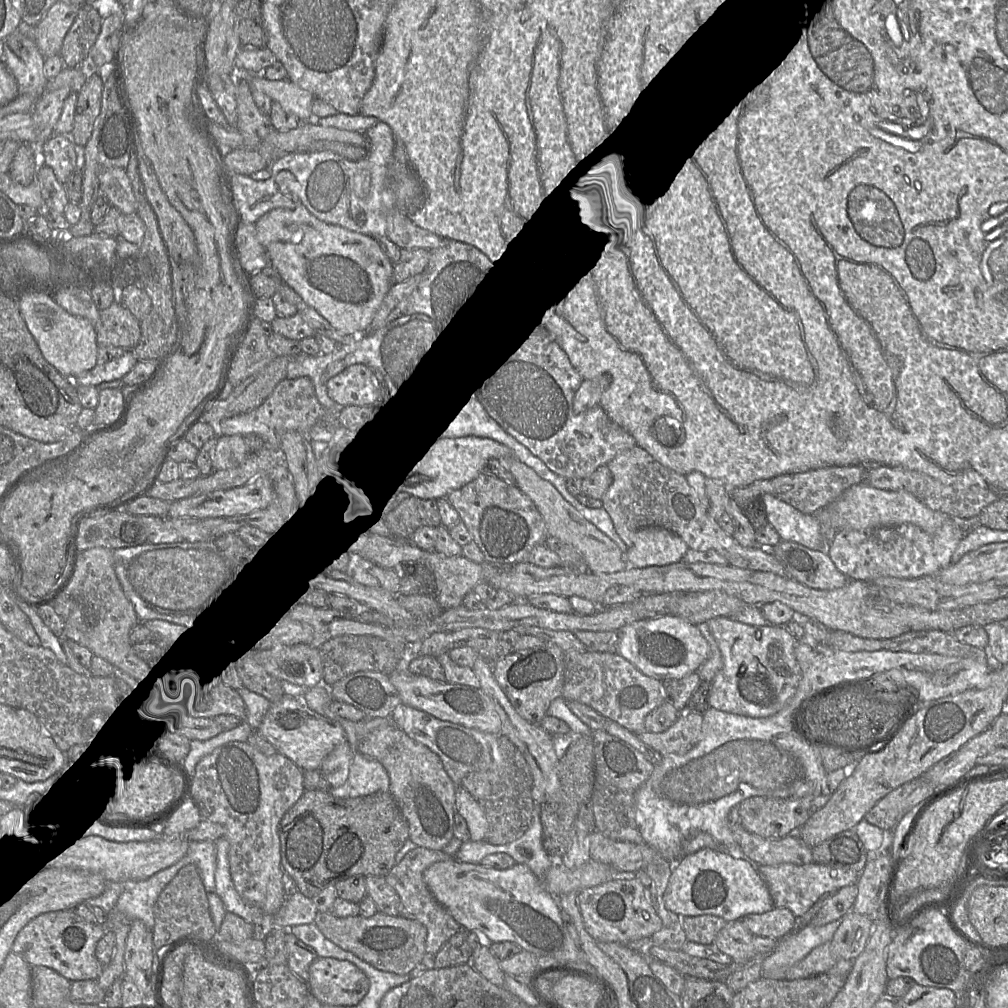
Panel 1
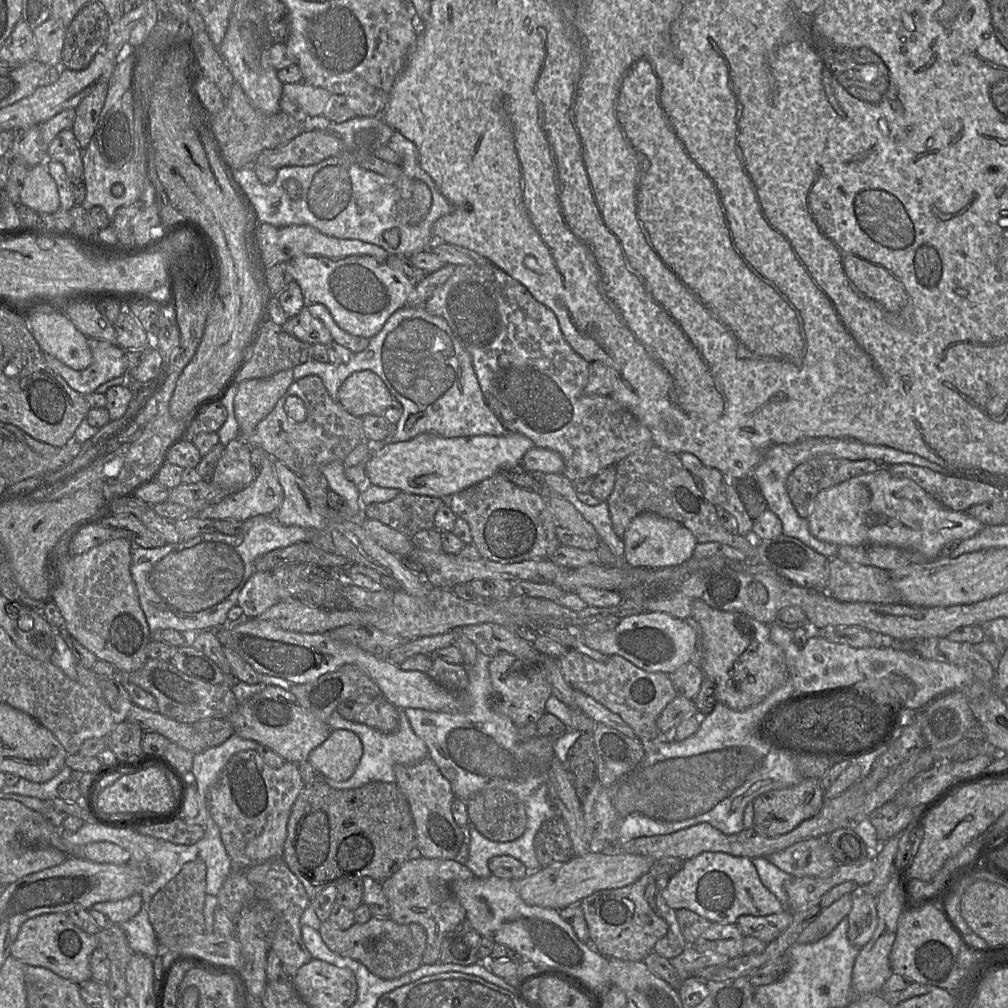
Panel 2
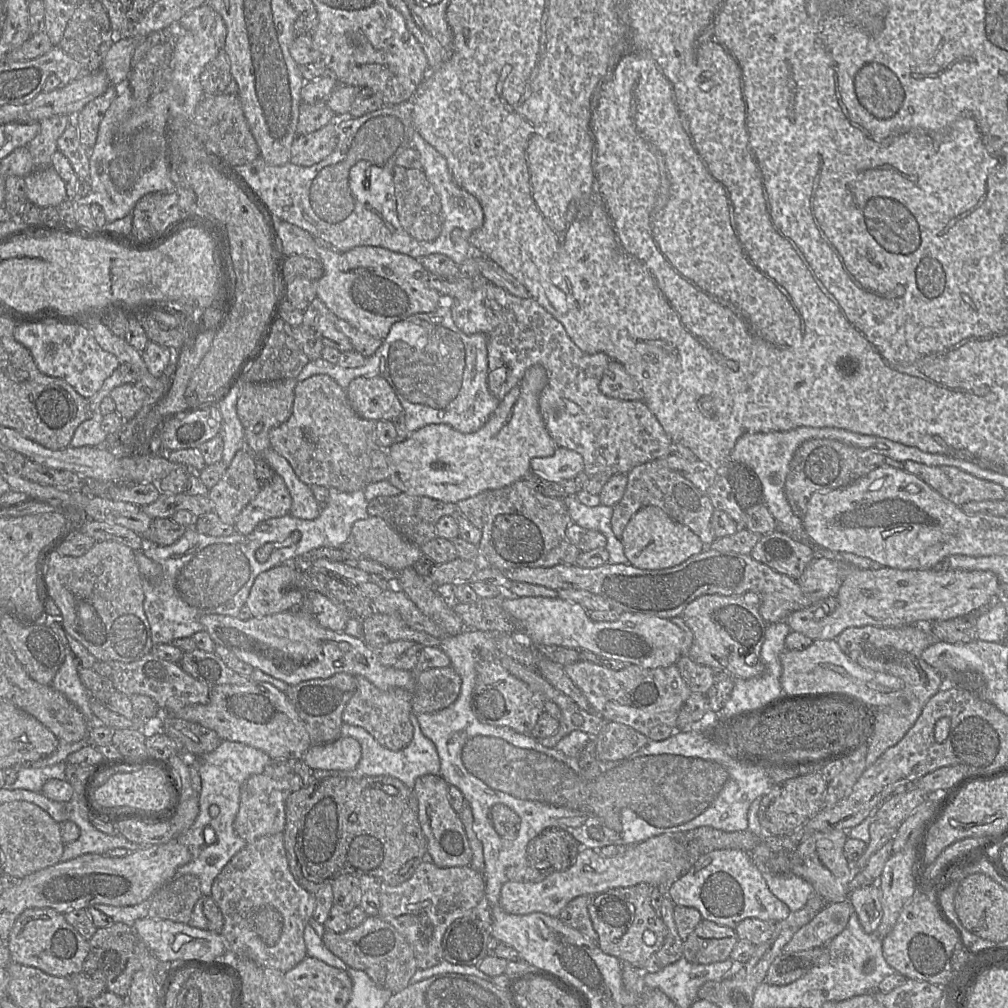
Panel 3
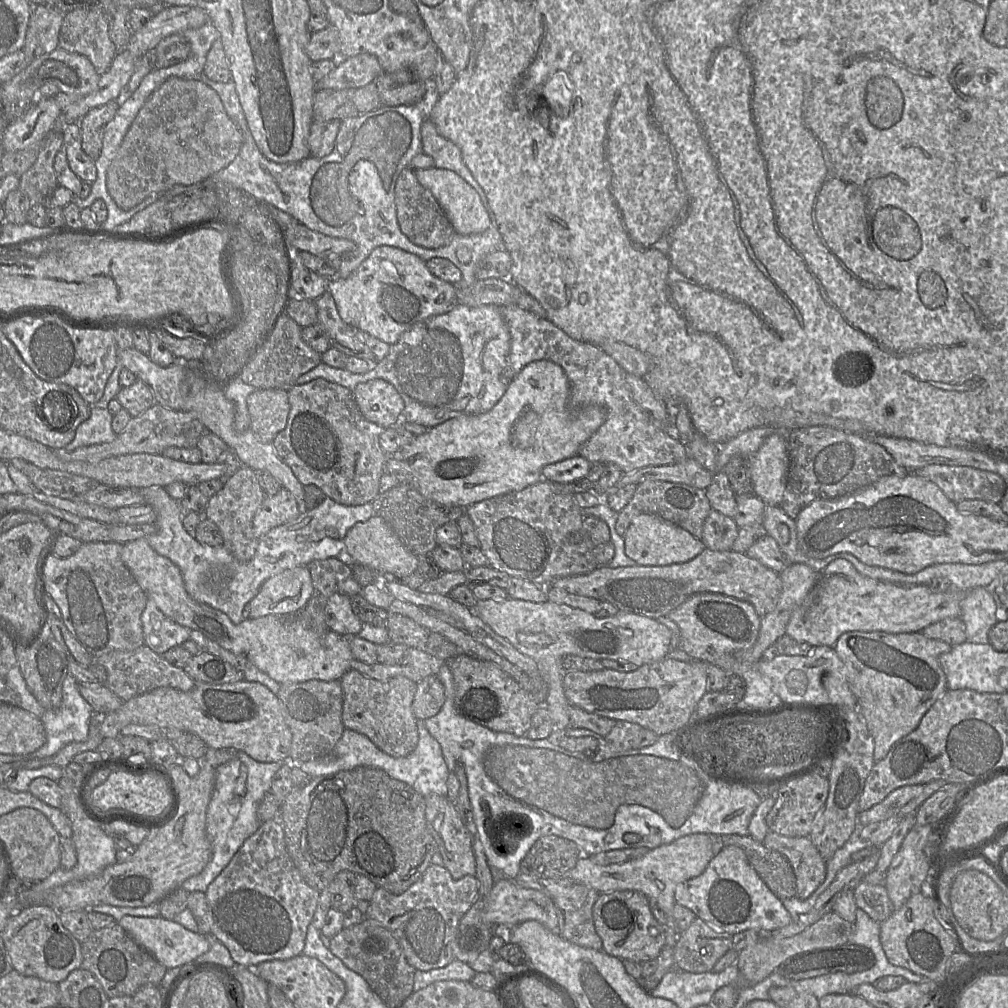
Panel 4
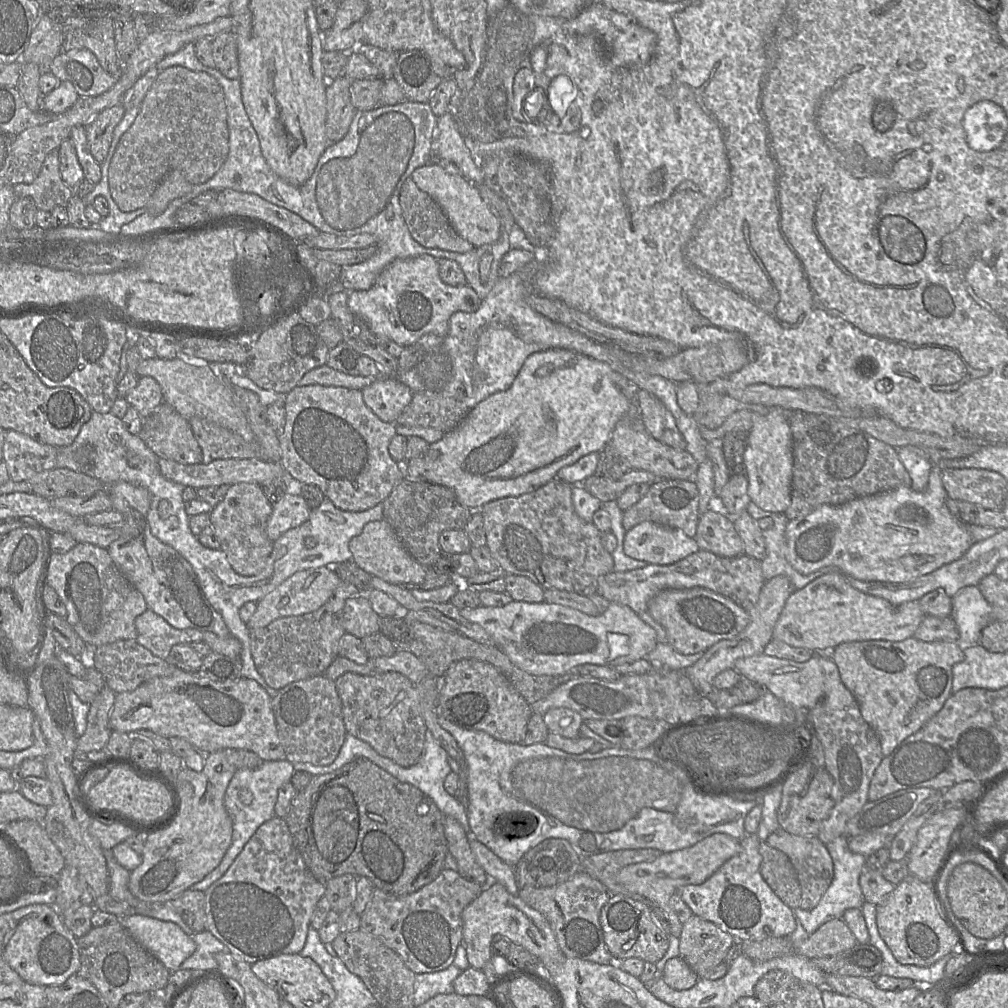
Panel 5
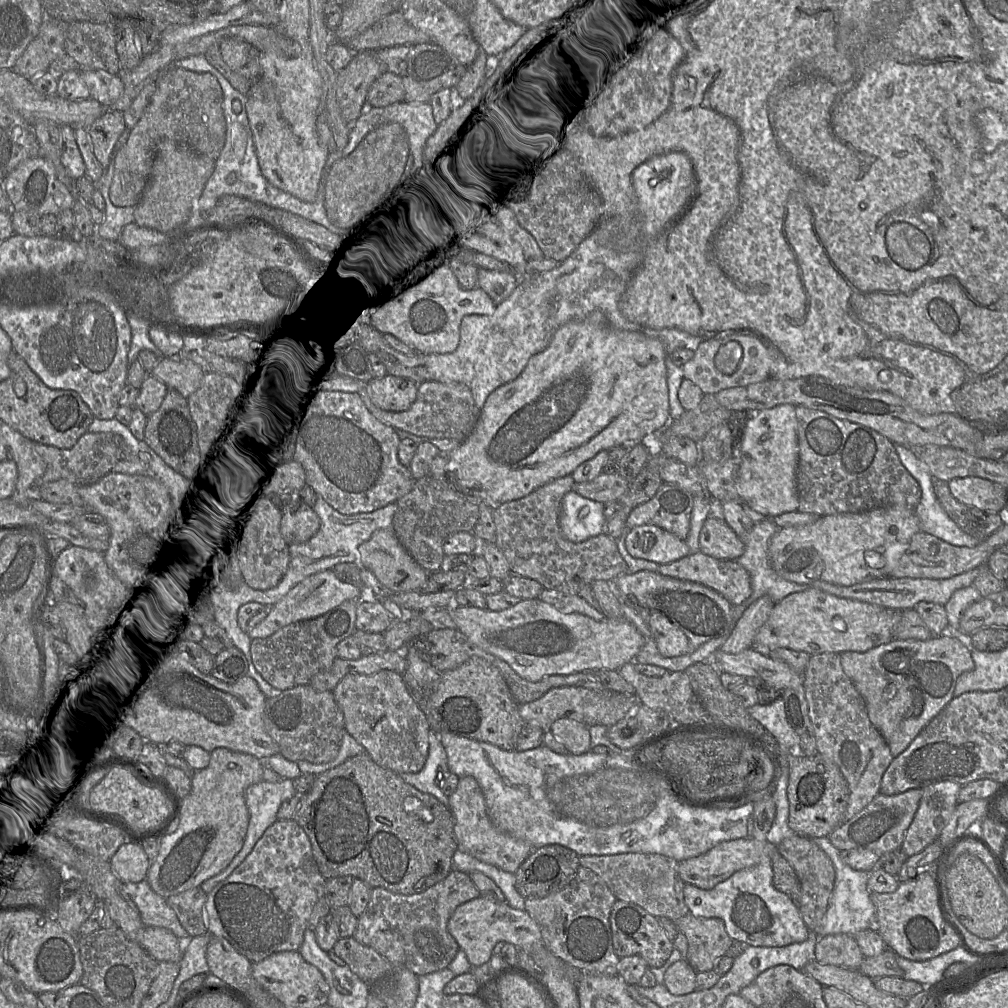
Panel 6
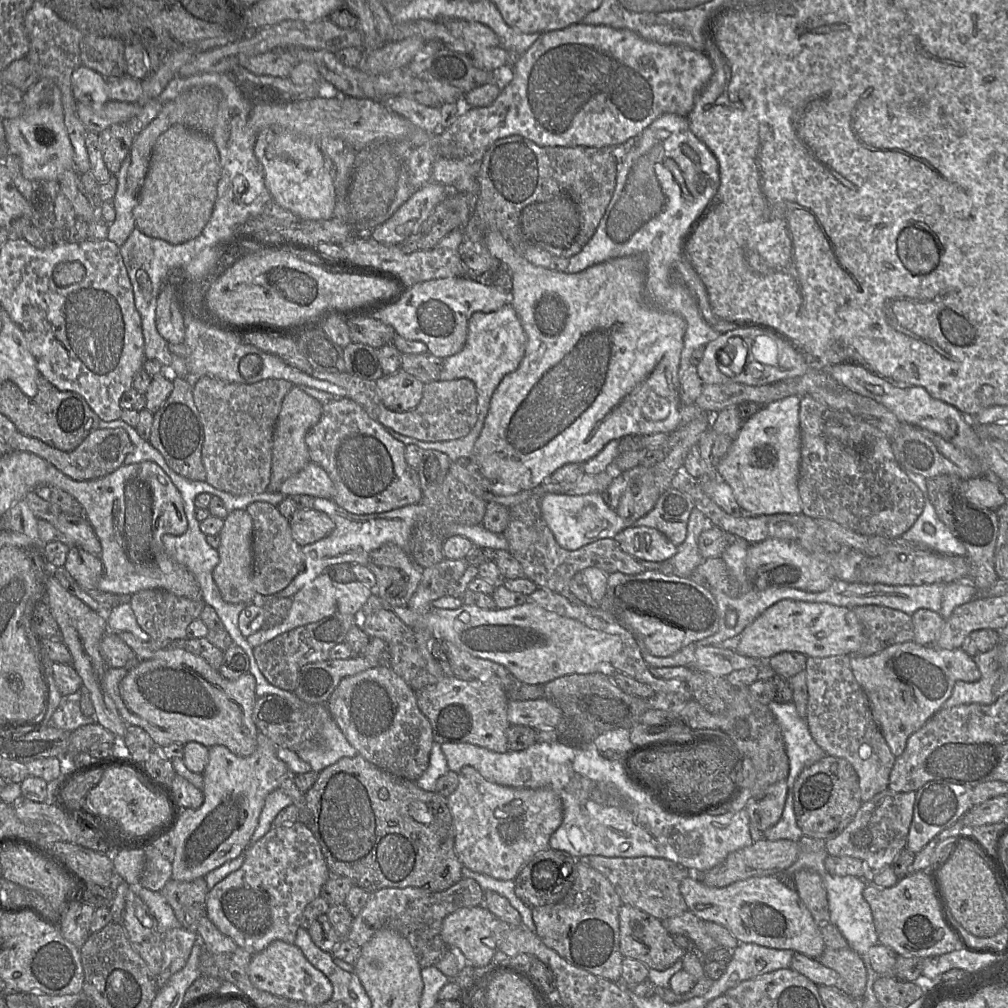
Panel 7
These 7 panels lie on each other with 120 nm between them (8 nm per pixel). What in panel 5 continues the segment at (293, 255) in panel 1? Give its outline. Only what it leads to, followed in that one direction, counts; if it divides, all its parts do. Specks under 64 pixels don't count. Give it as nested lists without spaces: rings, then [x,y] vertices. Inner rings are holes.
[[[428,254],[396,259],[378,275],[370,289],[348,293],[350,310],[368,325],[375,336],[387,337],[403,347],[417,342],[425,334],[447,335],[452,314],[474,312],[481,302],[470,286],[445,283],[439,275],[439,260]]]

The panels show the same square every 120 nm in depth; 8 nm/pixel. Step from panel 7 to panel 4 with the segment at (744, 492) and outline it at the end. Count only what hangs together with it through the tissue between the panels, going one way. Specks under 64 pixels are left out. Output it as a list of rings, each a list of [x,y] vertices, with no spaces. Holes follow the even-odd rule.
[[[770,435],[749,459],[753,494],[768,506],[780,506],[787,484],[788,466],[785,436]]]

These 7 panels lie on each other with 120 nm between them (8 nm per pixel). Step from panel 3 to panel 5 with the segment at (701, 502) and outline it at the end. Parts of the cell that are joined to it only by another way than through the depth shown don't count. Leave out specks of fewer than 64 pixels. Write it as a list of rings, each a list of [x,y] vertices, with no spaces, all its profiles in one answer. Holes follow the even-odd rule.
[[[660,479],[650,485],[647,493],[636,504],[623,512],[622,525],[628,531],[641,522],[650,521],[680,529],[689,538],[694,538],[699,518],[699,492],[694,481]]]

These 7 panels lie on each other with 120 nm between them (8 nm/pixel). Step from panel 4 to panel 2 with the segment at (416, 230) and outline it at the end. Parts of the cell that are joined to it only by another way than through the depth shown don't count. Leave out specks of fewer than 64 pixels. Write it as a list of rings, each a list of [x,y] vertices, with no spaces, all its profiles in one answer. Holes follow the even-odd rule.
[[[357,151],[356,162],[367,170],[389,178],[397,187],[397,215],[400,223],[416,225],[425,219],[432,205],[432,194],[424,182],[408,177],[401,165],[384,161],[367,151]]]

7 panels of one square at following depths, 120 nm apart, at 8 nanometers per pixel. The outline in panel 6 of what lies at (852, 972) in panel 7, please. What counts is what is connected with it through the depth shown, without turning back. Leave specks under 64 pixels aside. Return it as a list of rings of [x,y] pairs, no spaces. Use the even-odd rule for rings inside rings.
[[[831,934],[820,936],[814,947],[815,960],[821,964],[859,969],[864,956],[854,935]]]

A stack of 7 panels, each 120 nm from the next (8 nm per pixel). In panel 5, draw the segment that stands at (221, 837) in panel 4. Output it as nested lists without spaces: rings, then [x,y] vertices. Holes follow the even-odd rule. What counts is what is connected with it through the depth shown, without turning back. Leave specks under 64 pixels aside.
[[[288,760],[263,761],[256,769],[238,769],[230,780],[224,796],[224,805],[233,822],[232,843],[220,864],[203,880],[190,887],[192,890],[206,891],[216,880],[220,879],[241,853],[246,843],[256,830],[265,822],[275,817],[275,804],[279,789],[291,781],[297,770],[306,771],[305,762],[291,763]]]

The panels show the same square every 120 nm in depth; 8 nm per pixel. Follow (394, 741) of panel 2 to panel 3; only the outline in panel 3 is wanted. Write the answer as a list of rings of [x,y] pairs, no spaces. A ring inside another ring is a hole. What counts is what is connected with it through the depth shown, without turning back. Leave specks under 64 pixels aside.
[[[414,713],[410,714],[410,720],[414,728],[413,739],[407,747],[399,751],[389,750],[380,745],[376,739],[368,733],[364,728],[343,723],[341,726],[342,737],[353,737],[361,746],[361,759],[357,766],[352,770],[321,770],[312,769],[316,779],[325,779],[328,777],[344,777],[344,778],[362,778],[365,776],[391,776],[404,783],[409,788],[413,788],[418,777],[440,773],[440,759],[435,745],[431,740],[423,735]]]

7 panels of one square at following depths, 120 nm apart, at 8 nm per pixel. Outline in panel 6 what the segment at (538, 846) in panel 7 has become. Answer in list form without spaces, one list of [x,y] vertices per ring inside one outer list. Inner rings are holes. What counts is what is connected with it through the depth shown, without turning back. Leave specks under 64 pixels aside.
[[[472,776],[459,779],[455,792],[449,796],[449,809],[454,818],[454,834],[458,849],[482,862],[515,873],[534,850],[528,842],[511,836],[494,826],[487,814],[482,790]]]

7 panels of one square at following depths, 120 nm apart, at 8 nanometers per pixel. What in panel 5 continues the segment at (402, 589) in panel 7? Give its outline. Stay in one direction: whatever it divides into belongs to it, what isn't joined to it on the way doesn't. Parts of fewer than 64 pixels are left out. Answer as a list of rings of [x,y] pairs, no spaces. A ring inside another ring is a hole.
[[[385,520],[367,523],[362,532],[349,541],[352,560],[364,571],[389,583],[401,586],[423,583],[426,569],[405,549],[391,525]]]

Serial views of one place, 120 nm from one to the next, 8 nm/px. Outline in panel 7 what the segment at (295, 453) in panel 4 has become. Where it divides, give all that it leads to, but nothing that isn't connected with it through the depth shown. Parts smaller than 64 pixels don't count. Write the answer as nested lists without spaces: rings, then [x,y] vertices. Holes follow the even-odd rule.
[[[349,397],[322,404],[321,417],[317,424],[307,432],[305,443],[309,451],[310,462],[321,466],[333,483],[332,500],[352,514],[386,512],[416,504],[422,498],[418,473],[405,460],[406,445],[395,439],[383,425],[372,419],[359,404]]]

